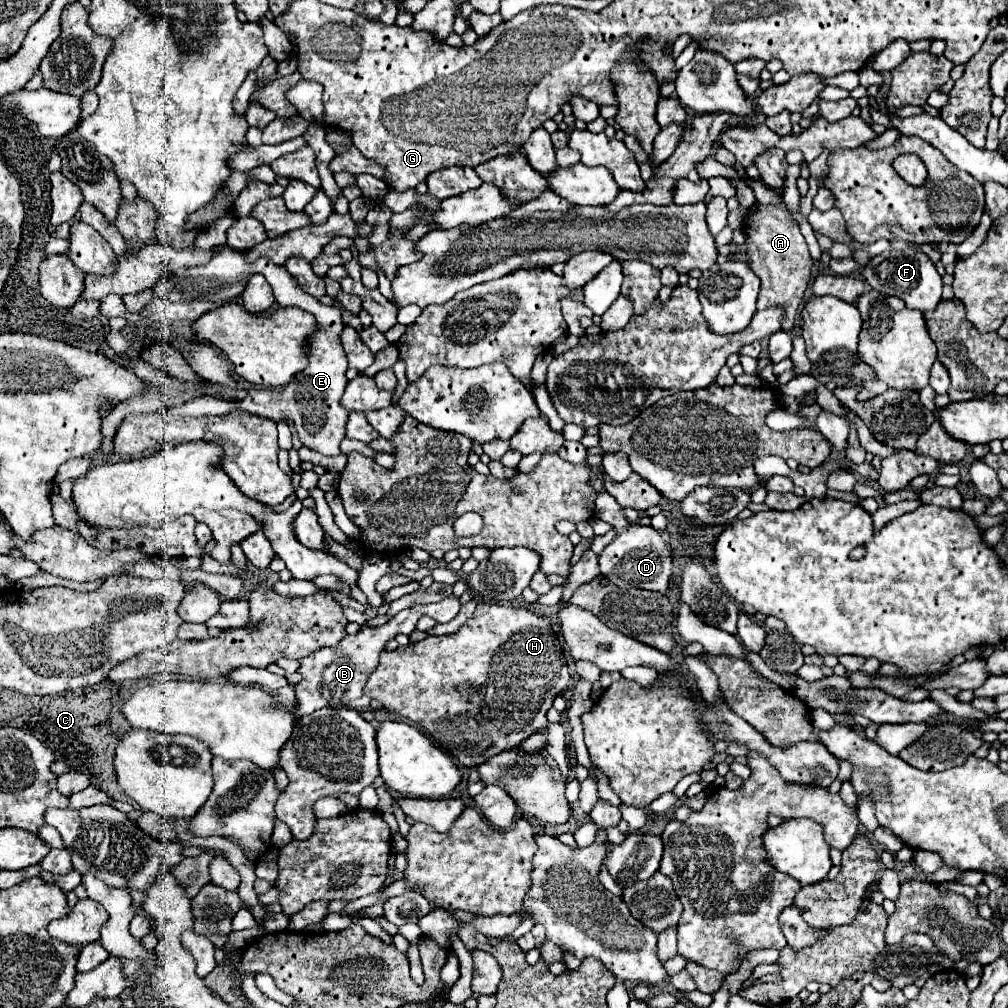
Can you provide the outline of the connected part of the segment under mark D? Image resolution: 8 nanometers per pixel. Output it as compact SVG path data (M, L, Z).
M595 478L591 486L599 490L599 496L595 500L595 518L609 522L617 530L617 538L599 556L601 574L609 578L613 584L617 584L619 588L631 588L633 584L633 588L655 590L665 594L671 578L671 552L663 542L661 534L651 526L631 526L631 522L623 514L623 508L613 500L613 496L609 496L603 490L599 478Z

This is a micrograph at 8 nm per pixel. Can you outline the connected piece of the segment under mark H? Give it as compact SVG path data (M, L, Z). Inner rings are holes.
M479 602L473 616L455 632L455 634L447 634L447 636L427 636L421 642L409 644L409 646L399 646L393 652L381 652L381 664L377 666L377 670L369 676L369 682L365 684L365 696L375 698L383 704L383 708L387 708L389 712L395 712L401 718L407 718L411 722L415 722L417 726L421 726L423 730L427 730L427 734L433 738L433 742L437 746L441 746L443 750L447 750L453 758L457 758L457 762L461 762L463 766L479 766L485 760L497 756L503 750L513 750L517 748L517 744L521 744L521 740L529 738L535 732L545 732L547 730L547 710L553 706L553 698L557 694L561 694L567 686L569 686L569 668L567 668L567 660L563 654L563 646L555 634L555 630L551 628L551 620L541 618L533 612L529 612L527 608L515 608L515 606L503 606L503 604L487 604L487 602Z

